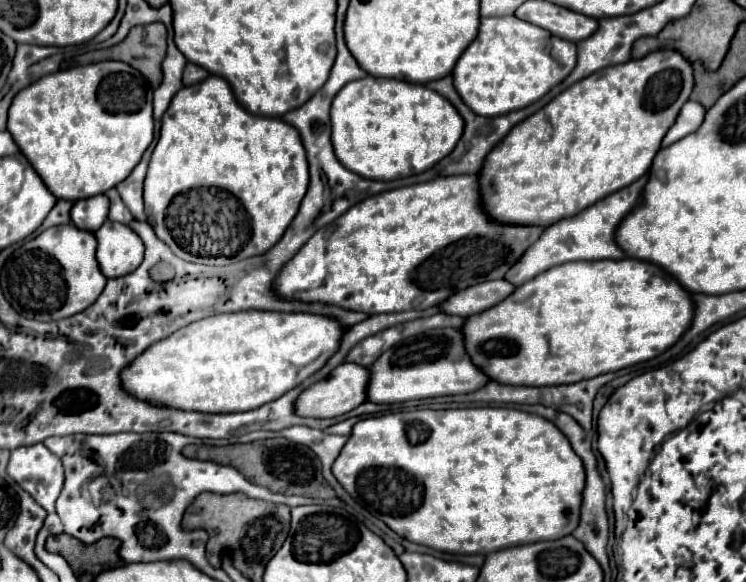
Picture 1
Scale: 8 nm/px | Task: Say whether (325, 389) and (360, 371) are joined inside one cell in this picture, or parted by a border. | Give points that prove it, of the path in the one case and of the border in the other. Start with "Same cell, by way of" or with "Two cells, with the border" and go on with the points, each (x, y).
Same cell, by way of (339, 380)

